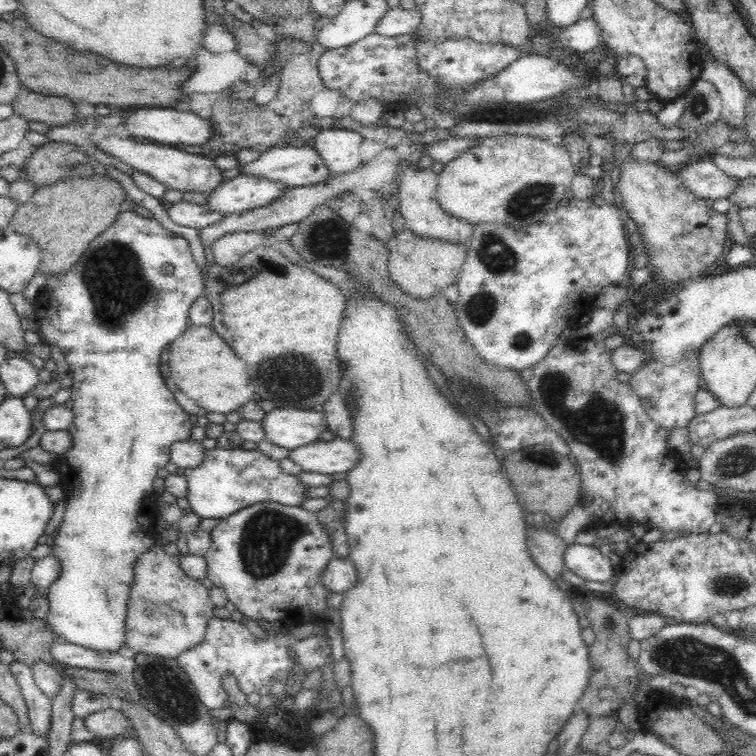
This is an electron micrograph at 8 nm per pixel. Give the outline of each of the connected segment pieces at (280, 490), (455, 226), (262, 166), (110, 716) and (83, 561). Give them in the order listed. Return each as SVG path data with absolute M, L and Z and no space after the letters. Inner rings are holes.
M217 446L205 450L202 464L184 469L190 510L202 518L219 520L259 502L274 501L286 506L302 504L307 499L308 485L303 484L298 476L283 472L278 462L264 455L258 448L245 450L242 447L228 449Z
M402 159L395 172L395 182L398 185L399 209L405 220L406 228L414 234L432 239L454 241L468 246L473 226L466 220L457 219L448 214L438 203L436 192L438 188L438 173L432 167L410 165Z
M281 146L270 147L266 152L263 152L256 160L249 162L246 165L238 166L240 168L240 174L244 175L256 175L258 177L266 177L272 179L282 187L303 187L318 184L320 182L326 182L332 178L332 173L328 169L328 165L324 163L324 159L320 157L318 151L314 147L309 146Z
M108 708L92 712L84 717L84 721L88 730L96 736L114 738L114 736L136 735L134 725L121 710Z
M134 211L120 212L116 220L100 236L87 246L82 253L80 260L73 267L70 267L63 273L50 275L43 291L32 304L35 316L40 324L42 337L50 345L56 345L62 351L66 363L70 367L73 384L71 386L71 399L74 402L71 408L74 411L74 420L67 429L73 437L73 444L69 446L66 453L60 455L60 468L67 472L62 476L64 484L72 488L72 495L68 496L66 501L65 513L58 526L54 536L54 545L50 554L60 559L61 574L48 588L49 613L46 623L55 637L62 637L69 643L74 643L82 647L88 647L94 651L118 651L124 645L125 637L125 618L127 614L128 593L131 591L131 584L134 581L134 567L136 559L143 552L148 552L156 541L159 534L159 528L154 517L158 514L156 510L158 493L154 491L154 478L163 474L166 464L170 461L170 448L172 444L191 439L191 430L193 424L188 414L174 398L174 393L168 390L164 384L164 378L160 374L162 350L176 340L186 328L189 328L189 311L192 304L203 296L204 278L202 271L194 259L188 241L177 233L171 233L162 227L154 217L144 217Z

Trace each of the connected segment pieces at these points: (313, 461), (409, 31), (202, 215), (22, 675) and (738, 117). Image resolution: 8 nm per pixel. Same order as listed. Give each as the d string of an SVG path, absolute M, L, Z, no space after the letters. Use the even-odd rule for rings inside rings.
M335 438L291 449L288 458L301 466L302 472L333 475L346 473L360 462L360 447L350 439Z
M403 7L391 8L376 24L374 33L395 37L398 35L412 35L416 28L420 26L420 10L408 9Z
M183 199L180 202L172 203L167 212L176 224L196 229L206 228L206 226L212 226L212 224L218 224L220 220L224 220L224 213L212 211L206 205Z
M14 660L9 664L9 667L14 678L18 681L20 689L22 689L32 730L38 736L47 738L50 734L52 718L50 697L38 688L30 665Z
M718 59L703 61L700 78L716 85L722 100L722 123L737 127L745 122L746 116L746 90L742 79L728 69L728 65Z

